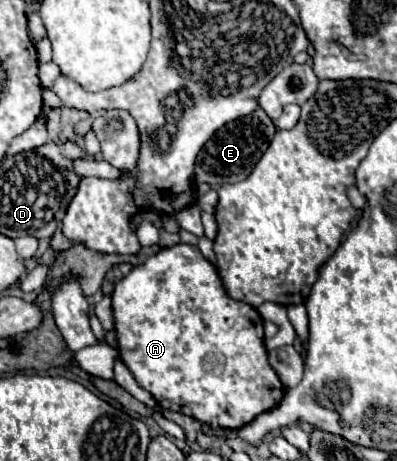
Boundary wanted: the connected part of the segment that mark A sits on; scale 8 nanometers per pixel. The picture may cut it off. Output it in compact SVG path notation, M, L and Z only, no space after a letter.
M176 244L164 248L144 264L136 266L116 284L112 310L122 362L134 374L136 382L148 390L162 408L182 412L214 428L236 430L282 400L284 386L268 364L264 348L264 318L256 308L236 302L226 294L218 270L196 246Z

